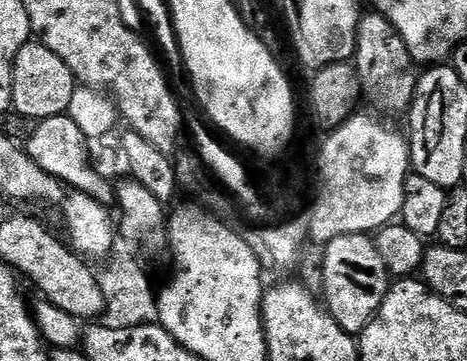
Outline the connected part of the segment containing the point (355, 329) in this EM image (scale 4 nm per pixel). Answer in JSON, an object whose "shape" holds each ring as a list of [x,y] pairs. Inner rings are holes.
{"shape":[[[345,234],[325,243],[324,247],[325,254],[320,261],[325,309],[342,330],[355,336],[361,335],[382,307],[382,301],[386,299],[392,285],[392,276],[386,270],[377,241],[370,234]]]}

